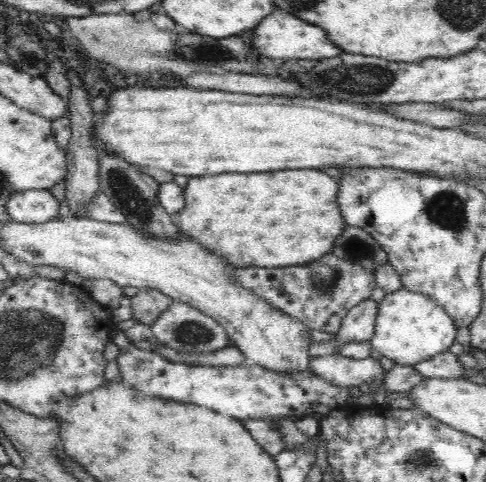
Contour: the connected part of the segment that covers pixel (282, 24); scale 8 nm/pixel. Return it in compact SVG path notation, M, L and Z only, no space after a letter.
M278 7L264 17L253 31L252 46L257 50L257 54L276 62L292 61L294 58L298 60L308 58L308 60L316 61L342 54L342 50L336 50L336 46L332 46L332 42L328 42L328 36L325 36L324 29L302 21L301 18Z

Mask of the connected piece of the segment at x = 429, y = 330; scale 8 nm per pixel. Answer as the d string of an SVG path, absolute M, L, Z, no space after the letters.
M406 287L387 293L378 303L378 316L371 346L396 364L415 365L439 352L448 351L456 338L457 326L444 310L430 297L412 292Z

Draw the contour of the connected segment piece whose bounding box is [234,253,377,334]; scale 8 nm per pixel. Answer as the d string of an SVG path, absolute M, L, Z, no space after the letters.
M333 253L306 265L236 268L234 275L244 287L250 287L255 294L262 295L280 311L287 312L314 330L328 334L336 334L346 314L359 302L370 298L372 290L377 287L372 272Z

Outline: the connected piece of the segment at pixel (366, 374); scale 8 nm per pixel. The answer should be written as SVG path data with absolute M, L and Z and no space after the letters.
M341 352L311 356L308 369L320 378L327 379L328 382L338 383L342 387L357 388L363 382L371 380L383 382L384 375L387 373L372 357L356 360L344 356Z

